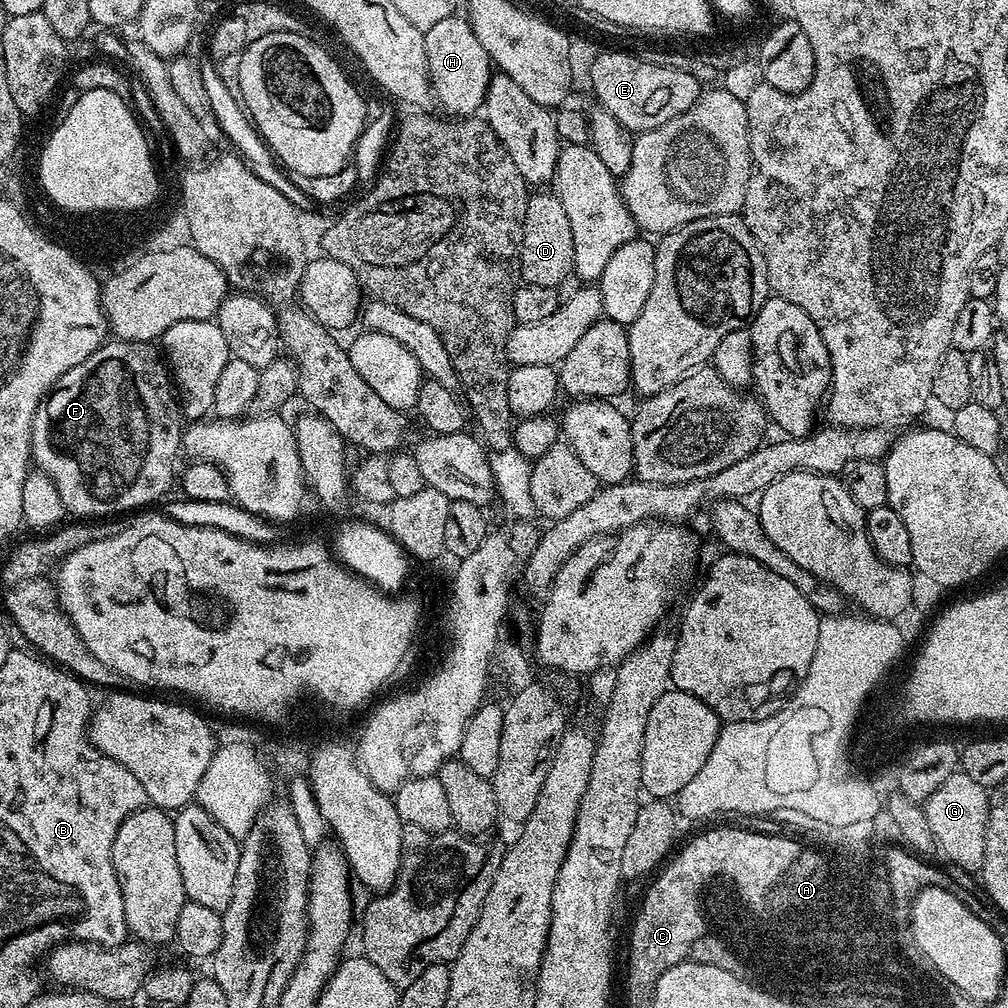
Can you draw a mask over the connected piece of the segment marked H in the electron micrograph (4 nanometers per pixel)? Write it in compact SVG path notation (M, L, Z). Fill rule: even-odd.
M460 14L443 18L424 32L424 45L435 103L440 103L452 118L468 118L479 113L494 75L494 65L486 50L482 50L482 42L478 42L471 23Z

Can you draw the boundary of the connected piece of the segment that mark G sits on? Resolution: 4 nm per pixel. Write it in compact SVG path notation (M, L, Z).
M957 770L930 794L922 807L930 830L934 830L937 849L964 872L979 873L986 854L986 822L988 821L989 789L978 786L965 772Z

